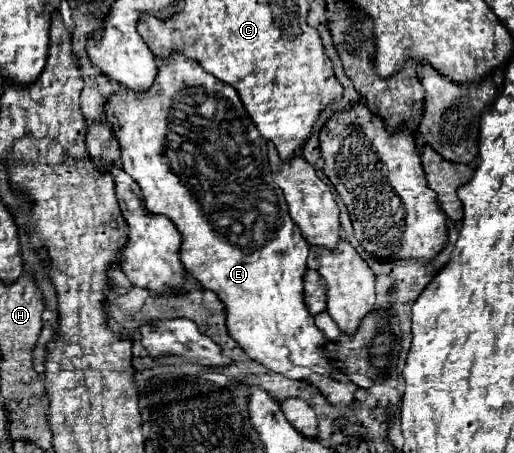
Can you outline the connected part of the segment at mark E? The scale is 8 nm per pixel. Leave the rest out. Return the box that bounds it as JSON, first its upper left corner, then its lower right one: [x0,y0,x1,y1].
[105,52,357,406]

